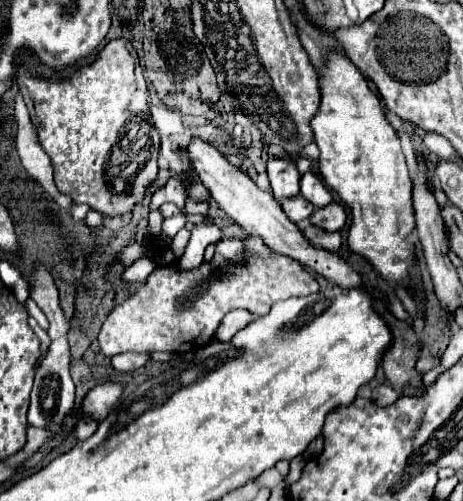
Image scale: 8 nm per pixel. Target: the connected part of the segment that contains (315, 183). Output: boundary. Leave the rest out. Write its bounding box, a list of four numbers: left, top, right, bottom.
[301,170,333,208]

